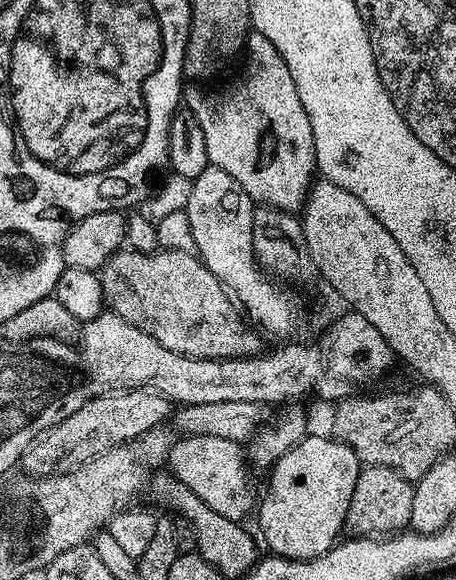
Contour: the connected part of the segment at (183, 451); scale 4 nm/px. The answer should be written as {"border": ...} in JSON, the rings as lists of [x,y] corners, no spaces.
{"border":[[[183,436],[176,439],[171,445],[171,455],[169,457],[169,471],[176,480],[185,482],[201,502],[205,502],[212,510],[217,510],[217,514],[223,514],[230,520],[242,521],[243,515],[247,511],[252,511],[256,503],[257,496],[251,493],[251,476],[247,473],[248,465],[245,463],[245,452],[236,441],[225,438],[209,438],[208,436]]]}

